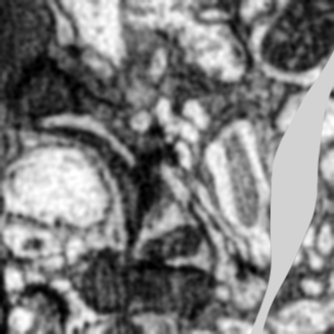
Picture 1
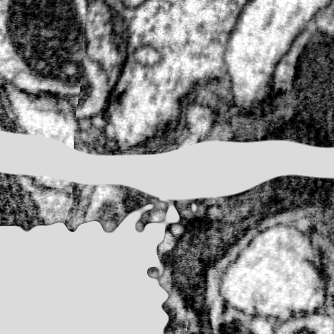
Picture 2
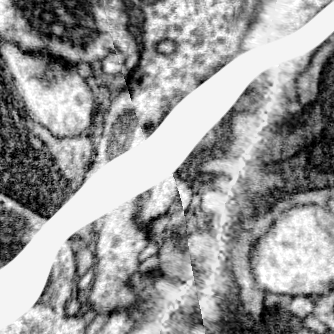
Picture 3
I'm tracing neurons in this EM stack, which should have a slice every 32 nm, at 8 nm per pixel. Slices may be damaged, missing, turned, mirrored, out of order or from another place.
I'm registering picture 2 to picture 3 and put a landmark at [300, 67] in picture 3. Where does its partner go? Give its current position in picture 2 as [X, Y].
[279, 51]

